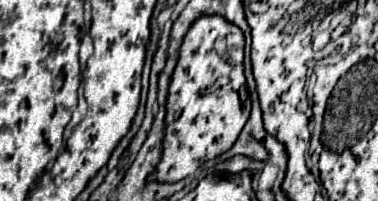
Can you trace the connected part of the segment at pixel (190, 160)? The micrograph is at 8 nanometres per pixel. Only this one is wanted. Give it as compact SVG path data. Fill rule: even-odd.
M201 16L187 32L167 96L163 158L151 178L179 182L205 160L227 152L249 118L251 100L243 76L243 32L221 16ZM215 40L227 40L227 60L215 52ZM243 88L243 100L241 100Z

